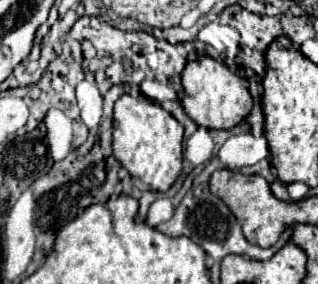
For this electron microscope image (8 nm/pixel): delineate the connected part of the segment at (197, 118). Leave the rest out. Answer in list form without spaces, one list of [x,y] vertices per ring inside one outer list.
[[[199,57],[197,61],[189,61],[181,73],[181,79],[187,93],[187,97],[183,97],[181,101],[183,109],[199,127],[231,129],[241,123],[253,107],[253,99],[249,95],[249,89],[245,87],[247,83],[235,73],[231,73],[225,63],[211,57]]]

